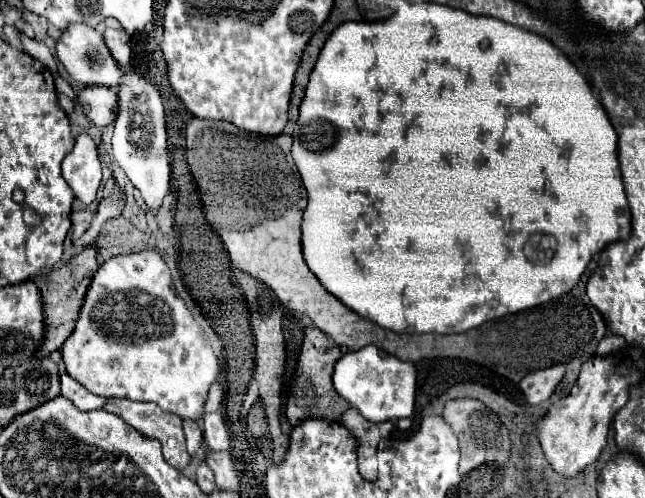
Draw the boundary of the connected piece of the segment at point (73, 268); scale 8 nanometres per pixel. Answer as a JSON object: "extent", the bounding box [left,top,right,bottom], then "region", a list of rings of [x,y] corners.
{"extent":[33,246,97,356],"region":[[[87,246],[77,256],[73,256],[67,264],[63,264],[59,270],[51,270],[49,274],[39,274],[33,278],[41,292],[43,300],[43,316],[45,316],[45,332],[43,332],[43,344],[37,348],[35,356],[47,356],[53,350],[59,350],[63,342],[71,336],[75,328],[75,320],[79,316],[79,302],[83,302],[83,294],[89,288],[91,276],[97,272],[97,248]]]}

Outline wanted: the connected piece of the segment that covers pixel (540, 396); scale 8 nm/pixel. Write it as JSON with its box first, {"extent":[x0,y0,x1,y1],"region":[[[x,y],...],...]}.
{"extent":[519,364,565,404],"region":[[[555,364],[551,368],[527,374],[519,382],[519,388],[523,390],[529,404],[541,404],[551,398],[551,394],[555,392],[555,388],[563,380],[563,376],[565,376],[565,366]]]}

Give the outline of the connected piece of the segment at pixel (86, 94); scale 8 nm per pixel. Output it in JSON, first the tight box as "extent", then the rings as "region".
{"extent":[79,86,115,126],"region":[[[85,86],[79,92],[79,104],[95,126],[107,126],[115,120],[115,92],[107,86]]]}

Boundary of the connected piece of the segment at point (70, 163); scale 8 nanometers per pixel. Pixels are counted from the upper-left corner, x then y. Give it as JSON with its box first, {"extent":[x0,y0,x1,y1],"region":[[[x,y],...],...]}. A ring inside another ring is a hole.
{"extent":[63,134,101,206],"region":[[[87,134],[77,136],[73,152],[63,158],[63,178],[85,206],[95,202],[101,184],[101,164],[97,146]]]}

